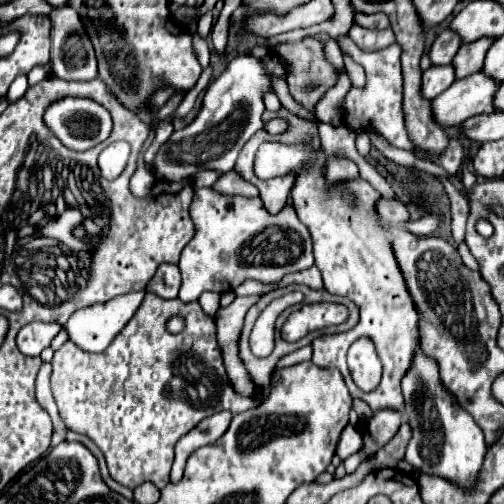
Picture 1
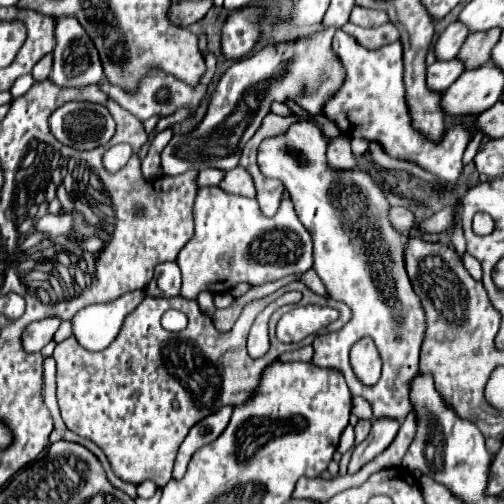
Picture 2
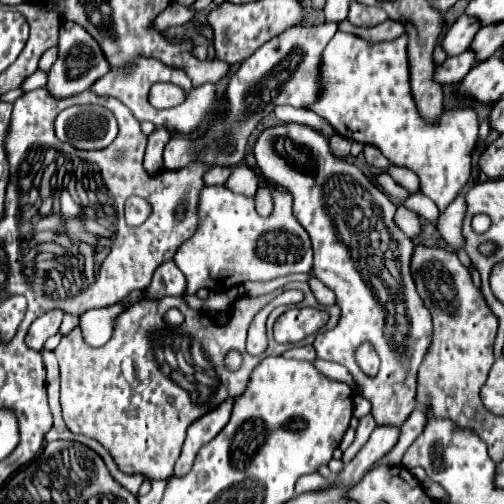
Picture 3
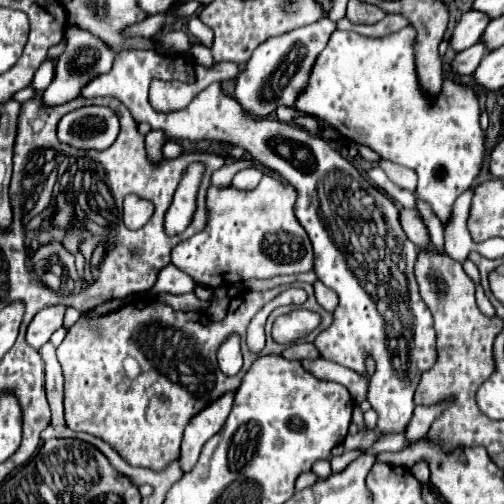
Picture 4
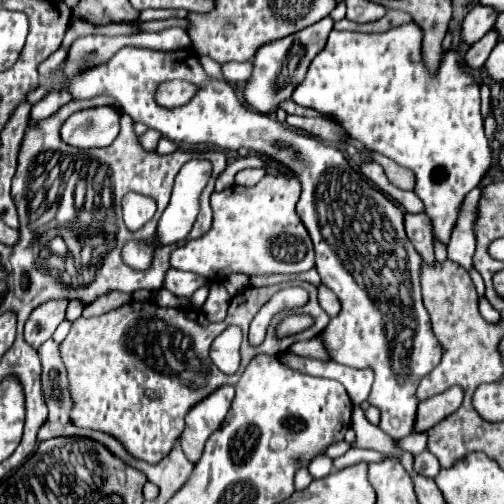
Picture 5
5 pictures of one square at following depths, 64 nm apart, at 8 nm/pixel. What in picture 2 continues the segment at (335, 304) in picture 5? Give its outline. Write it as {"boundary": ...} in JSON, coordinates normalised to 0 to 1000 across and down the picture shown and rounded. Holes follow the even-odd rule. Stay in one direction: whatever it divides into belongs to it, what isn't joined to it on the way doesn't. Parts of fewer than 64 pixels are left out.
{"boundary":[[[611,536],[611,540],[599,548],[599,560],[603,560],[603,563],[607,563],[623,583],[651,591],[651,575],[647,575],[643,563],[631,556],[631,544],[627,544],[623,536]]]}

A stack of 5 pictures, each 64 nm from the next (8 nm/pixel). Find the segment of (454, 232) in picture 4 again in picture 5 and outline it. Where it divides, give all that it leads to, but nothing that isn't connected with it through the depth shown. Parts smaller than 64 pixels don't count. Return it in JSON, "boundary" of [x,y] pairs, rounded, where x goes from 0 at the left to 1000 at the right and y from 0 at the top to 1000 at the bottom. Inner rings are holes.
{"boundary":[[[940,373],[917,405],[913,417],[913,437],[901,448],[897,460],[897,520],[921,528],[925,536],[937,536],[937,512],[944,500],[944,464],[940,464],[940,444],[944,444],[944,425],[948,425],[948,405],[952,405],[956,373]]]}

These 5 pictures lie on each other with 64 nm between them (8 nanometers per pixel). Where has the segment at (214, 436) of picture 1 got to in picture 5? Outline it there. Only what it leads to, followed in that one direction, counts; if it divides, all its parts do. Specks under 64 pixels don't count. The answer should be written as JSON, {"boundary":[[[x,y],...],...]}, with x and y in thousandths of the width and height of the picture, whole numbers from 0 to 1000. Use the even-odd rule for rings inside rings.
{"boundary":[[[433,770],[421,786],[385,802],[369,825],[369,845],[361,857],[361,893],[377,917],[393,917],[405,893],[413,865],[440,841],[456,798],[464,790],[464,774]]]}

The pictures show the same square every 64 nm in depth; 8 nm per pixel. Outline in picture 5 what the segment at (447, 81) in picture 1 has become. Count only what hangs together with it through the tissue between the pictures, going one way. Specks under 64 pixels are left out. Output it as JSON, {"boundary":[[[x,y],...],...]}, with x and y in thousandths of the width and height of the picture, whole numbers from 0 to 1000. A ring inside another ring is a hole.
{"boundary":[[[984,60],[964,63],[964,67],[960,67],[944,87],[937,87],[937,95],[925,103],[925,111],[921,111],[925,131],[952,135],[952,131],[968,119],[968,111],[972,111],[972,103],[976,103],[976,95],[980,95],[984,87],[988,87]]]}

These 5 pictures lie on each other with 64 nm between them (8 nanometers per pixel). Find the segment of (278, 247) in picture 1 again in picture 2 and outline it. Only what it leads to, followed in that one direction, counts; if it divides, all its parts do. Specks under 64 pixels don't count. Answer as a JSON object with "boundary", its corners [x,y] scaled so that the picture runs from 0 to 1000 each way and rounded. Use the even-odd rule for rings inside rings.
{"boundary":[[[437,369],[397,373],[385,405],[385,444],[389,464],[353,504],[353,528],[361,536],[361,587],[373,595],[385,595],[401,575],[417,575],[425,583],[452,579],[476,560],[492,563],[524,563],[556,556],[571,544],[603,544],[619,532],[619,472],[611,456],[591,437],[579,397],[571,389],[560,393],[552,421],[540,433],[524,433],[512,417],[512,405],[504,393],[464,389],[444,381]]]}

